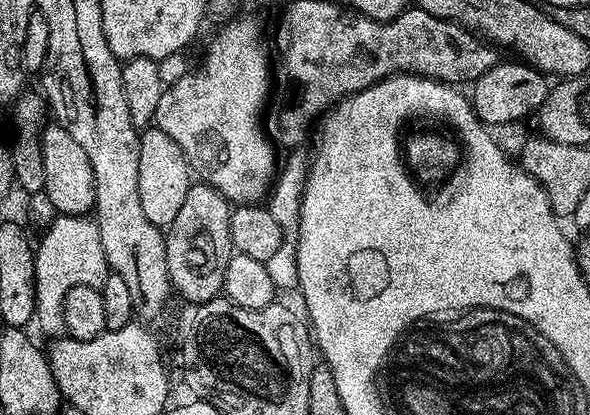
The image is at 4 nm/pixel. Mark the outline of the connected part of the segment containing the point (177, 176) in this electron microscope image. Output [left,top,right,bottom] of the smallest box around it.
[138,125,192,229]

